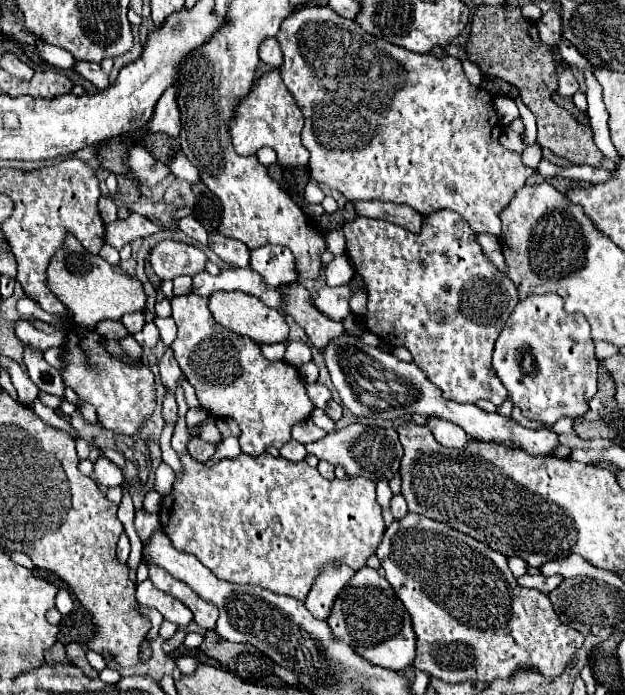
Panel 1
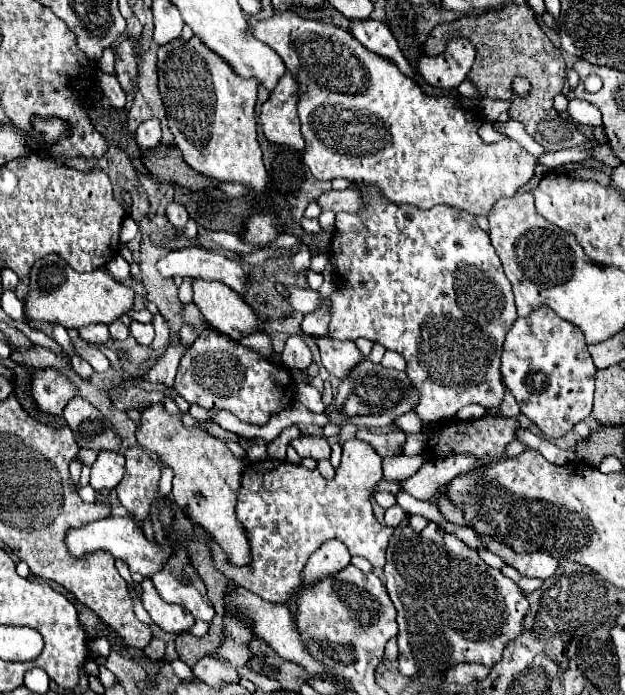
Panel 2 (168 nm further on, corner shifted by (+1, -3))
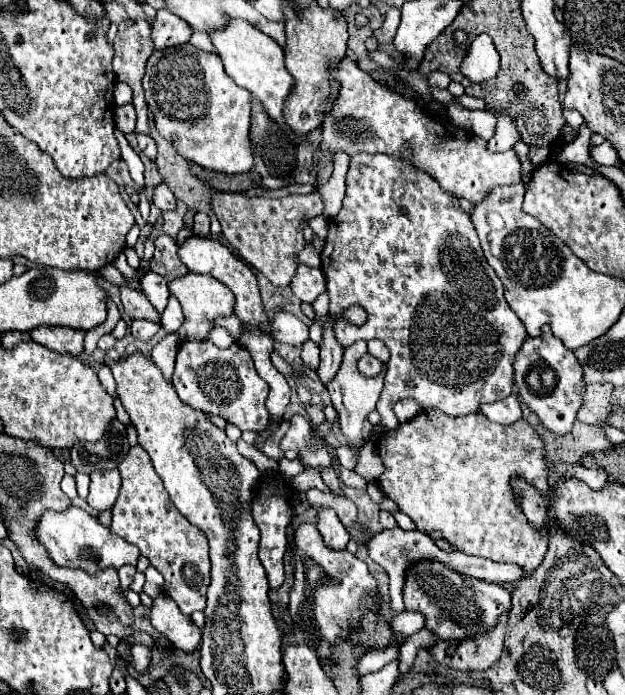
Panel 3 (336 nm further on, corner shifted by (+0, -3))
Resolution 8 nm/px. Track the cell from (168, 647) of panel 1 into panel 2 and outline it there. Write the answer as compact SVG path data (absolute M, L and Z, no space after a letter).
M153 639L153 641L143 649L143 653L145 653L147 657L159 661L159 659L165 657L165 647L167 647L167 643L165 643L163 639Z

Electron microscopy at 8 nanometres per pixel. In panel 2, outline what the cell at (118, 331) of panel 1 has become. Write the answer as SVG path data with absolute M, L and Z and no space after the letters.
M87 325L79 329L79 335L87 343L107 343L111 341L111 333L107 325Z

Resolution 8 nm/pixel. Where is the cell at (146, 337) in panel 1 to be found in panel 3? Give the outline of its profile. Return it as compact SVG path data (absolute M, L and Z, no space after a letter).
M134 319L130 323L130 333L136 337L136 339L142 339L142 341L148 341L152 339L156 333L158 333L160 325L158 323L152 323L152 321L146 321L146 319Z

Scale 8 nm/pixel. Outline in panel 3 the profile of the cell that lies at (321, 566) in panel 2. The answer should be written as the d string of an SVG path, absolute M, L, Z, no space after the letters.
M320 507L316 513L316 527L320 531L320 535L324 537L326 545L332 549L346 549L346 543L350 541L350 535L346 531L346 527L340 523L336 511L332 507Z

